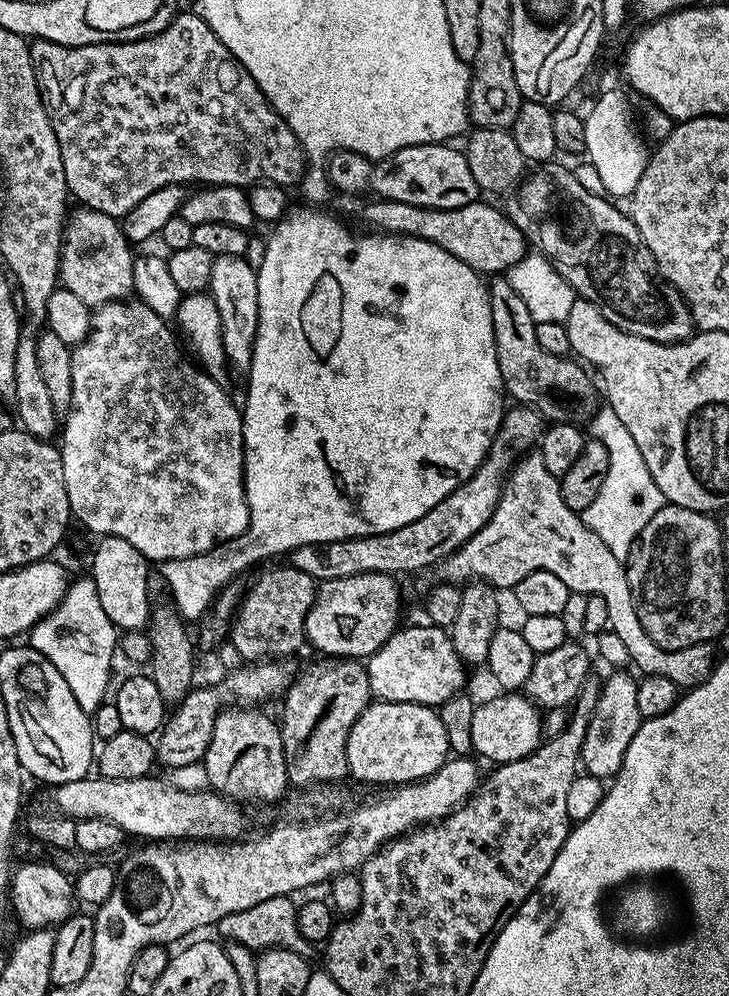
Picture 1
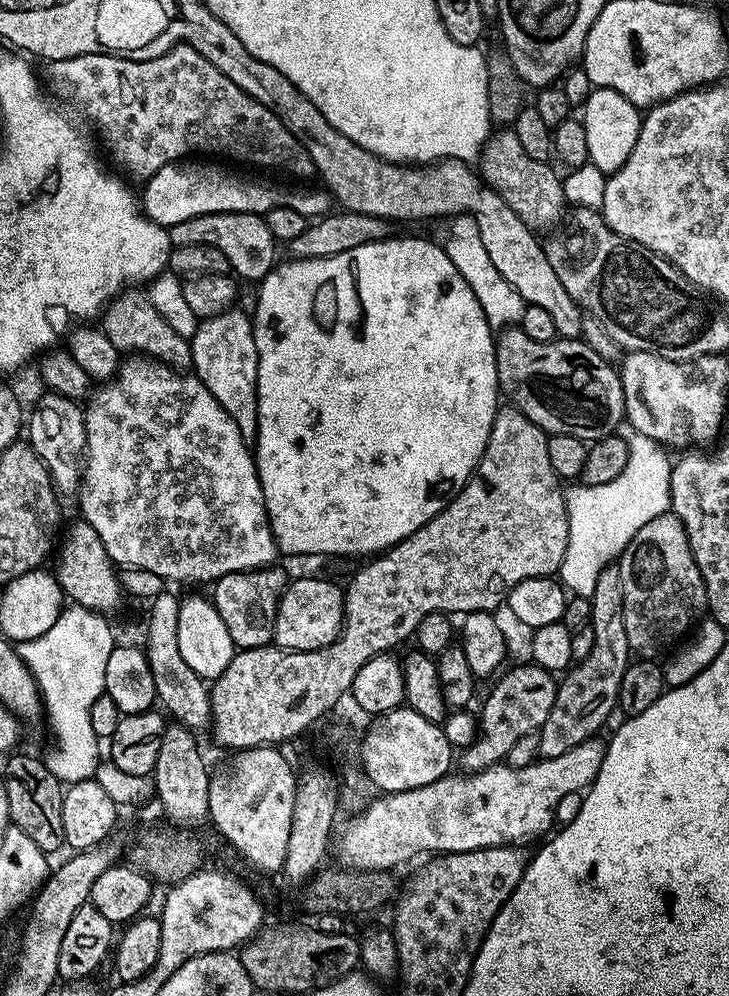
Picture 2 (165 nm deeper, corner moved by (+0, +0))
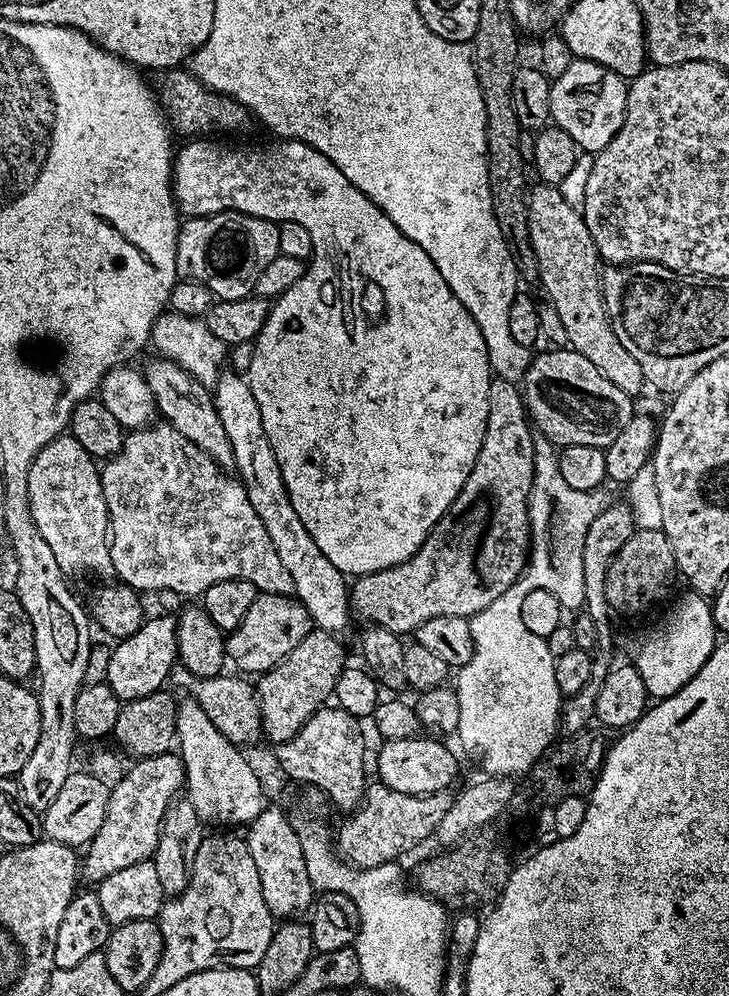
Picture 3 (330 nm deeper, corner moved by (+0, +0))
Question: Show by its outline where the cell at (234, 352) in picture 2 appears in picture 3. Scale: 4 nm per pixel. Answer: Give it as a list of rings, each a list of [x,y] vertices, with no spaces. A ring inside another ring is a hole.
[[[224,370],[217,378],[214,387],[214,399],[218,418],[222,418],[222,426],[226,429],[226,434],[230,437],[230,448],[234,450],[234,470],[238,479],[243,484],[246,494],[250,498],[250,506],[262,518],[262,524],[266,526],[266,532],[270,534],[270,540],[274,542],[274,548],[278,550],[278,558],[282,561],[282,566],[286,566],[286,571],[290,573],[290,578],[294,578],[294,596],[300,601],[310,614],[313,625],[321,632],[341,634],[348,628],[348,616],[350,617],[350,584],[343,572],[318,550],[318,542],[310,538],[310,530],[302,526],[302,518],[298,518],[294,506],[290,502],[290,494],[286,490],[286,482],[282,482],[282,470],[278,466],[278,458],[274,458],[274,450],[270,446],[270,438],[266,438],[266,430],[262,426],[262,410],[258,410],[258,402],[254,399],[254,394],[250,390],[247,379],[241,373],[233,370]]]

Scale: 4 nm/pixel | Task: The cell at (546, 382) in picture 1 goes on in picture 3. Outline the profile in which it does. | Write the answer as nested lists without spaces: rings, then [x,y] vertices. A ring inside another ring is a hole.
[[[556,346],[552,352],[533,355],[522,377],[524,407],[535,431],[545,441],[556,446],[598,446],[608,448],[618,433],[634,415],[633,397],[627,396],[610,378],[598,374],[598,369],[582,354],[567,346]]]

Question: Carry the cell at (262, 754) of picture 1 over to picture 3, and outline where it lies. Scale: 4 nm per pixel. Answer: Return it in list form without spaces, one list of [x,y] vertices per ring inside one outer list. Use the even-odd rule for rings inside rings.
[[[280,806],[265,807],[258,818],[254,818],[246,828],[248,849],[258,866],[258,878],[262,882],[262,898],[276,918],[296,918],[299,912],[307,913],[314,903],[314,891],[306,872],[301,843],[294,827],[288,821],[288,813]]]

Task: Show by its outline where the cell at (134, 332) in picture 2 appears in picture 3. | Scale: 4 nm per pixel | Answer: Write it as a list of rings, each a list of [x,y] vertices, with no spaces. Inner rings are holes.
[[[155,358],[148,365],[143,365],[144,381],[154,394],[157,413],[186,438],[190,438],[210,458],[214,458],[221,468],[228,470],[234,465],[234,450],[230,448],[230,437],[218,418],[216,401],[210,388],[190,375],[182,366],[163,358]]]

